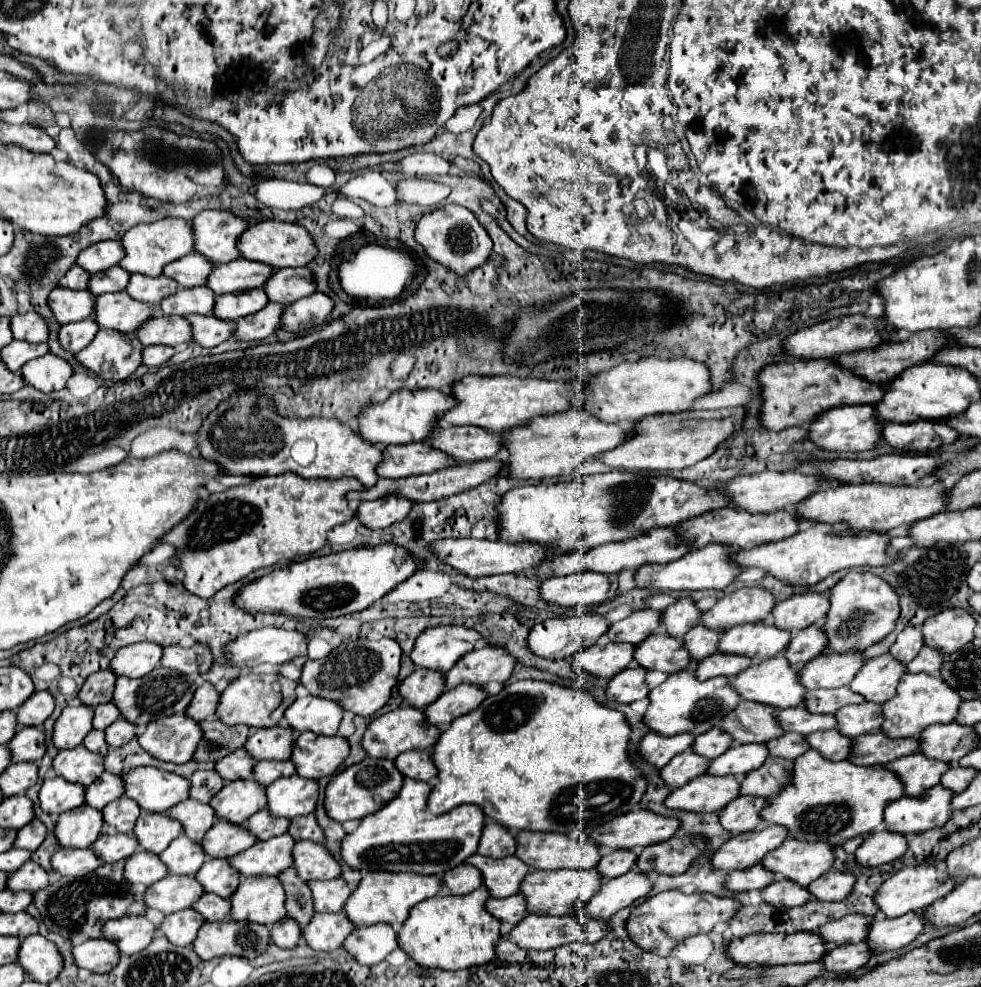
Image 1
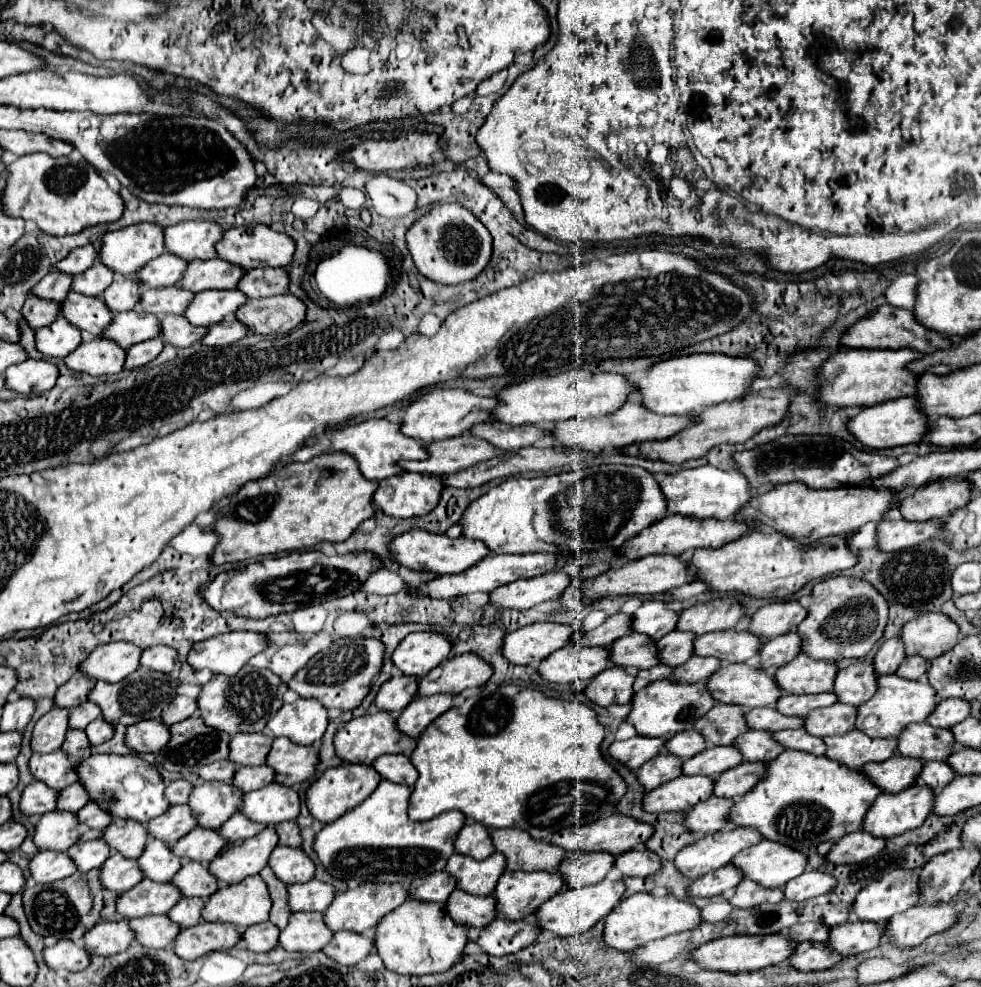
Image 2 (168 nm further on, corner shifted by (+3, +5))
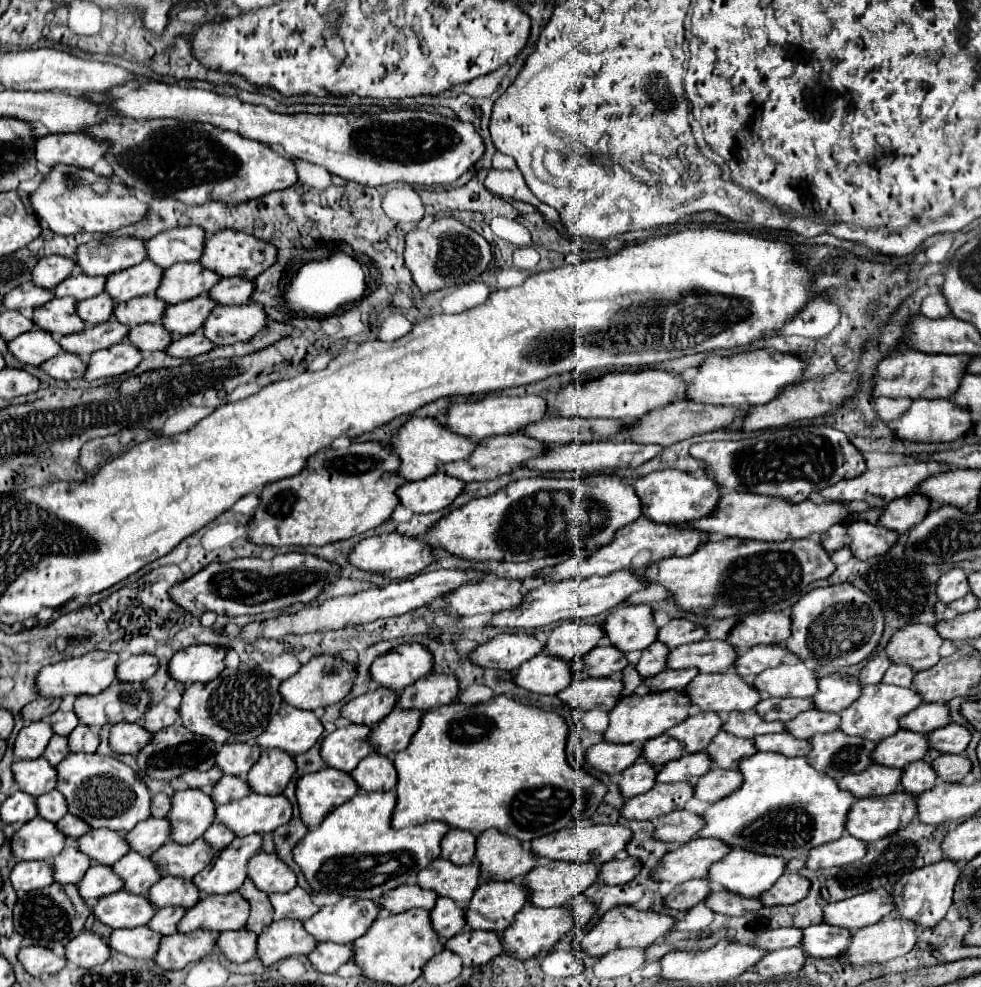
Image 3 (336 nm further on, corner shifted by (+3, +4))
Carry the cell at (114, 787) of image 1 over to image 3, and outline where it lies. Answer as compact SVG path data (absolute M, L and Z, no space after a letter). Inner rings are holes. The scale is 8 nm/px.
M50 790L48 794L38 796L36 810L38 810L38 816L48 820L48 822L58 822L68 812L64 796L58 794L58 790Z

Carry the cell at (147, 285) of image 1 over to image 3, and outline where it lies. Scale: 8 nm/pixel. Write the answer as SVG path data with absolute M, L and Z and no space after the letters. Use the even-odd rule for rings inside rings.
M102 292L94 298L82 300L76 304L76 314L80 314L80 320L84 320L86 326L94 326L100 322L106 322L112 316L112 298Z

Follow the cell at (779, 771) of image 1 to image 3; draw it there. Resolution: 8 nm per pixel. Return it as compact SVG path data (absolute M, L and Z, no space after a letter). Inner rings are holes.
M714 768L714 770L708 770L708 774L698 778L694 796L698 800L704 800L704 802L712 804L712 802L718 802L720 798L736 792L740 782L742 782L742 778L740 778L738 770Z

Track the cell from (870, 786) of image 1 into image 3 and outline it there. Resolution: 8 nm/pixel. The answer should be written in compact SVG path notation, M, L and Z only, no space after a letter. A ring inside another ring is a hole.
M756 752L740 762L740 774L742 786L700 814L704 826L696 836L718 838L732 848L780 856L786 862L806 858L812 848L842 836L846 814L856 798L840 790L834 778L814 770L806 758Z

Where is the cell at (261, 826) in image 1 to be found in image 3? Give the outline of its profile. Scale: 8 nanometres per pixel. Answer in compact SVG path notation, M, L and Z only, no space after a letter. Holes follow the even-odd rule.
M214 822L206 832L204 832L204 836L202 836L202 840L206 842L206 844L210 844L216 852L218 850L222 850L224 846L228 846L228 842L232 842L236 836L226 828L226 826L222 826L222 824L218 824L218 822Z

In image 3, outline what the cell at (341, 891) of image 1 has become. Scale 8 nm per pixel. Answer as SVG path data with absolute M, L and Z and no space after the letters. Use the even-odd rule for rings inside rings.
M298 886L284 894L272 894L270 904L274 908L274 920L292 918L292 920L304 922L318 912L318 906L312 904L310 894Z

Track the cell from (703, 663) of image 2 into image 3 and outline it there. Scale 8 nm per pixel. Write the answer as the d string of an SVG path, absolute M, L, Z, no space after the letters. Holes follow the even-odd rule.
M694 668L684 670L662 670L656 676L650 676L644 680L650 692L666 692L666 690L684 690L688 682L698 674Z

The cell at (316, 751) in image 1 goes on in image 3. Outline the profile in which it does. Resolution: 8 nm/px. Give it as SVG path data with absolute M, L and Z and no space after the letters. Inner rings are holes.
M264 750L258 762L250 768L246 782L256 794L280 794L296 772L296 764L290 754L282 750Z

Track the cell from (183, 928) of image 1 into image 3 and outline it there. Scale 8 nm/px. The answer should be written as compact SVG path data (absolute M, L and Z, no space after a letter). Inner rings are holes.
M148 926L114 930L108 938L108 946L114 954L124 954L130 958L152 958L160 944L160 934L150 930Z

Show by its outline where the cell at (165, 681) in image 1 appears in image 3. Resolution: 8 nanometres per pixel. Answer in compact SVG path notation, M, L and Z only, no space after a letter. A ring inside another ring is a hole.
M112 682L96 696L78 696L74 712L78 720L92 730L100 730L104 724L138 722L150 708L150 694L142 684Z

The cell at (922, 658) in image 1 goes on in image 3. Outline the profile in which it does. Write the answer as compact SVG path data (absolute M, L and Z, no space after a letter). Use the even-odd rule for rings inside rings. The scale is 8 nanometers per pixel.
M892 664L892 666L886 670L882 682L884 682L884 684L894 684L894 686L910 688L910 686L912 686L912 676L914 676L914 674L912 674L912 670L908 670L908 666L904 666L904 664Z

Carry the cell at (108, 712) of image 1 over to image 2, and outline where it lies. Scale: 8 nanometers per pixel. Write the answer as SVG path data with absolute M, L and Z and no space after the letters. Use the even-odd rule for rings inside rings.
M84 701L84 705L70 709L70 727L72 729L84 729L88 723L100 717L100 707L92 705L92 701Z

